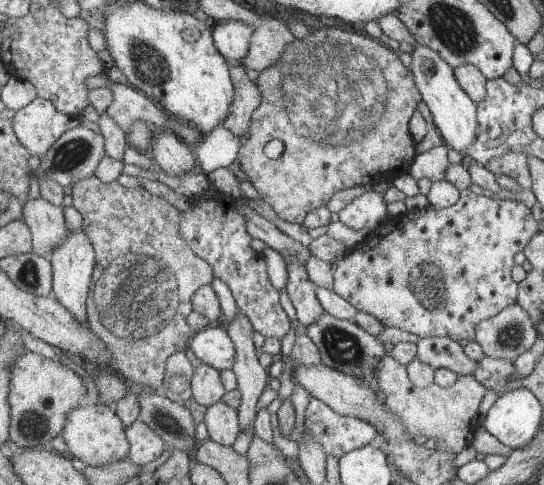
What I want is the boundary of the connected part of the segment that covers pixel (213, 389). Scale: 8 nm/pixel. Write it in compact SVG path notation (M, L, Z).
M201 364L196 367L192 382L192 393L196 402L206 409L215 406L228 393L223 387L221 373L215 367Z

